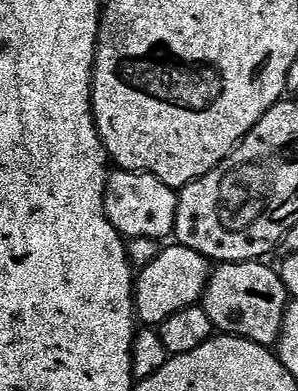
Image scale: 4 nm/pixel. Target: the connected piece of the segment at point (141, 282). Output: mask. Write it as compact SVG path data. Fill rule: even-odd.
M175 242L161 247L158 258L154 258L150 266L139 269L134 280L137 321L144 326L159 326L163 320L170 318L170 314L197 307L204 299L209 275L210 261L198 254L198 250L190 250Z

